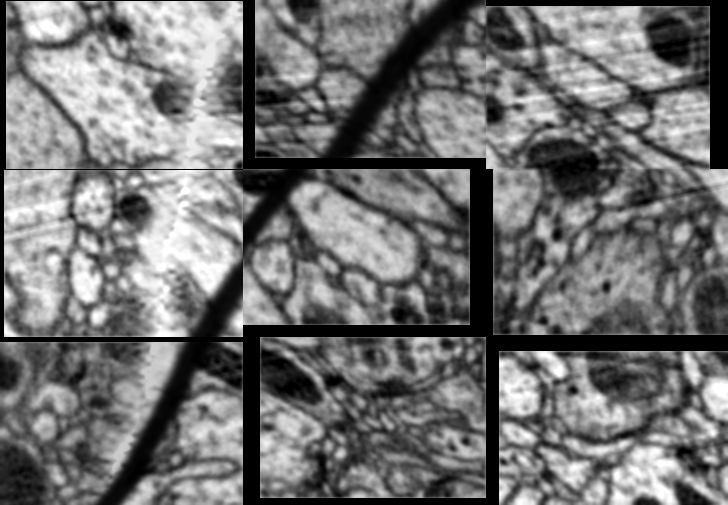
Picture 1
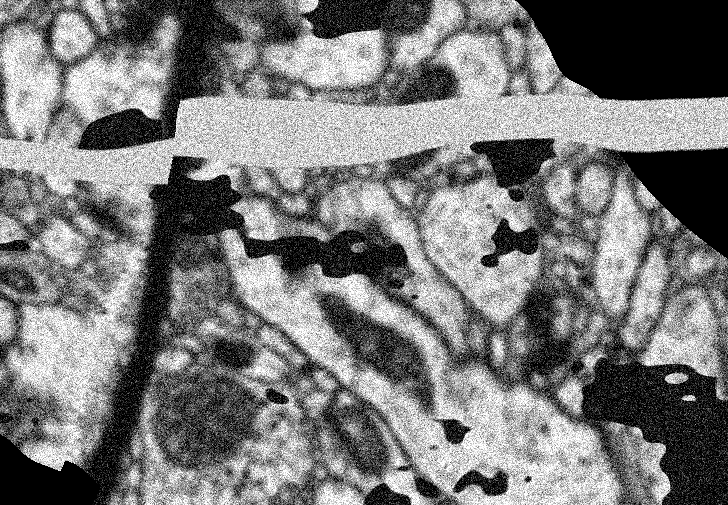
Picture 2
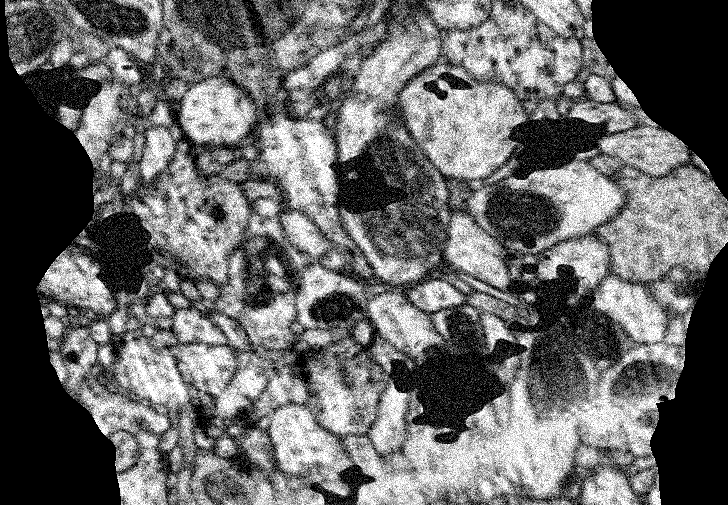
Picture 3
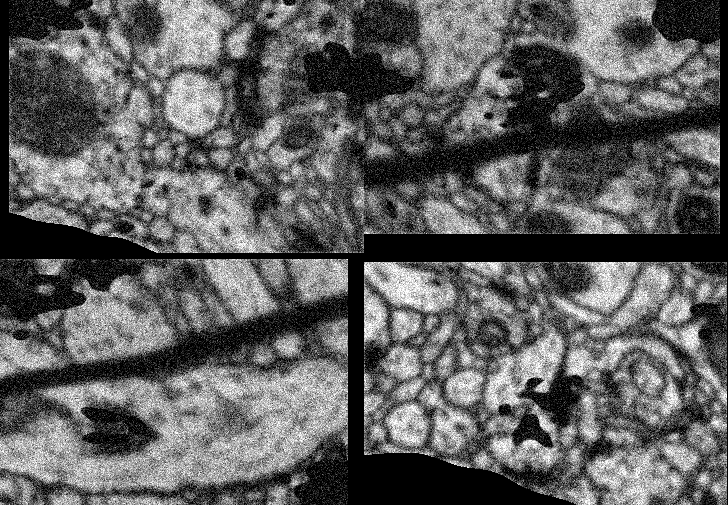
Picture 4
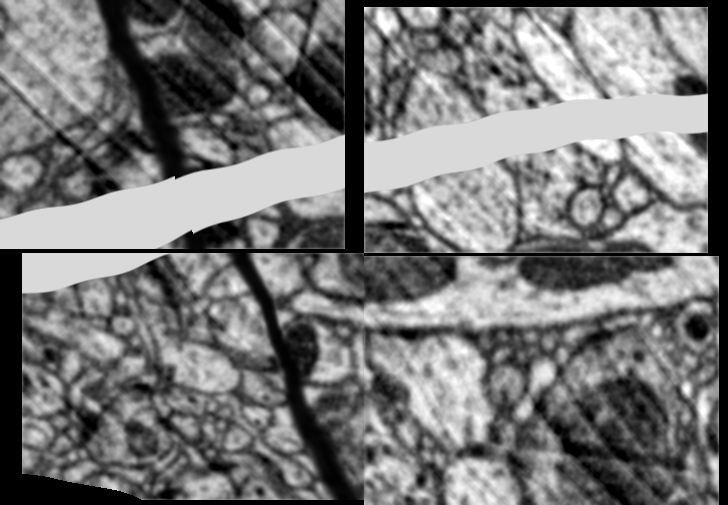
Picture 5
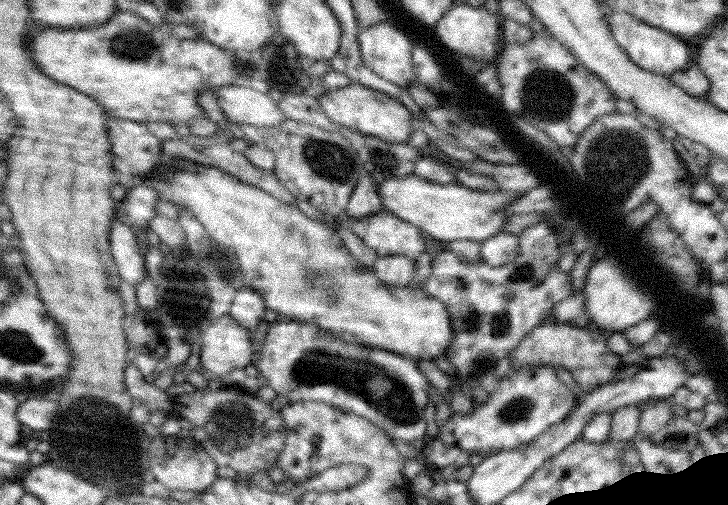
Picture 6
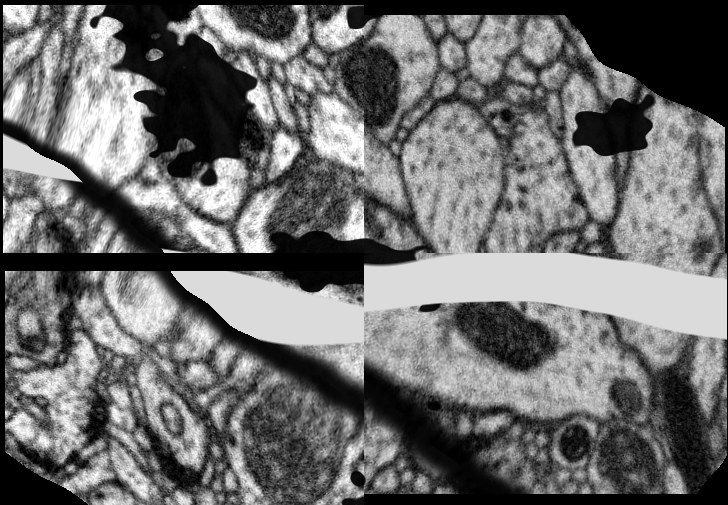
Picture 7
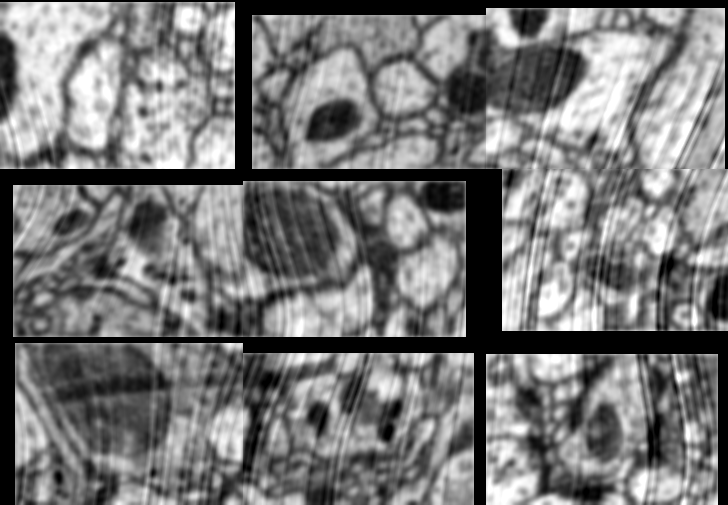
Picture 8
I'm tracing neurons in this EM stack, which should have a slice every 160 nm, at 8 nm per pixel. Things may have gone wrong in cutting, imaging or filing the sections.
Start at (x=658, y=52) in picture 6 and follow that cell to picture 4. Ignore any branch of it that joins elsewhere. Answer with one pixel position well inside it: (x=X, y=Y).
(x=234, y=279)

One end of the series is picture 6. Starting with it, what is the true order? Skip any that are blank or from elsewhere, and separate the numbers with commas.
6, 1, 8, 3, 5, 7, 4, 2

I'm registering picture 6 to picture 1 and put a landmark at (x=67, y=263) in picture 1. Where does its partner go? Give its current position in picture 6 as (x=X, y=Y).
(x=109, y=239)

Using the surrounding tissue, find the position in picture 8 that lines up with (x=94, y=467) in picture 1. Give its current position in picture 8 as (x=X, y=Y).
(x=654, y=416)

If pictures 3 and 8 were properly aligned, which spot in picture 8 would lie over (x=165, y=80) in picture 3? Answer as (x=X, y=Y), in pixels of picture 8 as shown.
(x=202, y=485)

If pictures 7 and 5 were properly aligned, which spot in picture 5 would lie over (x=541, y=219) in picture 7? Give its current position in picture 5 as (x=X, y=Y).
(x=565, y=183)

